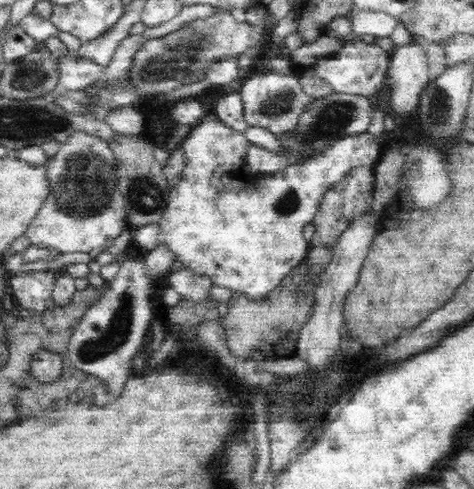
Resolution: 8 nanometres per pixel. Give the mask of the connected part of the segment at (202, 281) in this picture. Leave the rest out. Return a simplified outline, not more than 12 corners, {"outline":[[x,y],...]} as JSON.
{"outline":[[183,266],[165,275],[182,299],[210,300],[210,275]]}

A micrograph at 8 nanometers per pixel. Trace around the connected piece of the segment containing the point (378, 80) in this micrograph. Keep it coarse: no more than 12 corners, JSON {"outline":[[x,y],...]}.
{"outline":[[356,39],[312,68],[336,92],[375,95],[390,53]]}

